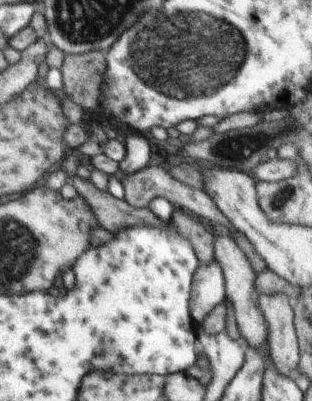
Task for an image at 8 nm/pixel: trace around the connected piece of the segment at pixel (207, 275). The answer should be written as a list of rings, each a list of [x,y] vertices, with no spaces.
[[[215,258],[210,264],[199,265],[192,276],[188,311],[195,324],[203,323],[220,302],[225,301],[224,274]]]

